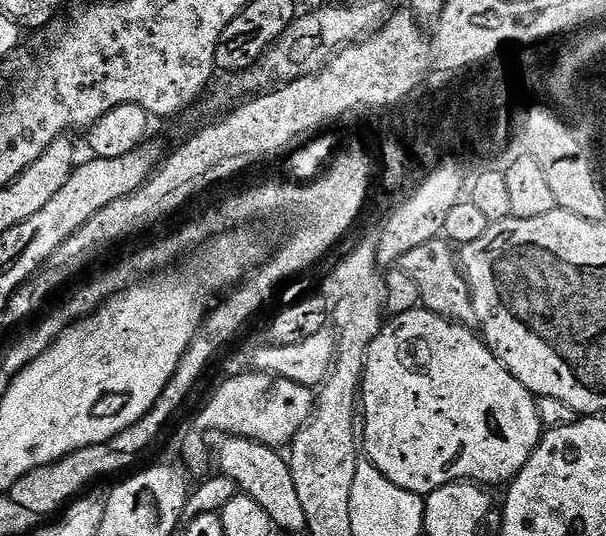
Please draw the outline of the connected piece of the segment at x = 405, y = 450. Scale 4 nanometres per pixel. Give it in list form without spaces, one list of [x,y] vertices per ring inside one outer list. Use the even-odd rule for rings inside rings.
[[[418,309],[392,316],[382,326],[375,341],[371,341],[367,349],[365,376],[361,379],[359,392],[359,411],[362,416],[365,414],[363,455],[368,462],[375,465],[375,469],[379,469],[379,473],[383,473],[383,477],[387,477],[387,481],[399,485],[399,489],[407,489],[411,493],[424,497],[448,483],[468,481],[478,485],[490,485],[489,483],[505,485],[523,469],[523,465],[527,465],[531,453],[541,444],[543,428],[537,408],[537,399],[489,352],[484,342],[476,334],[474,335],[460,322],[444,319],[442,315],[437,315],[433,311]]]

